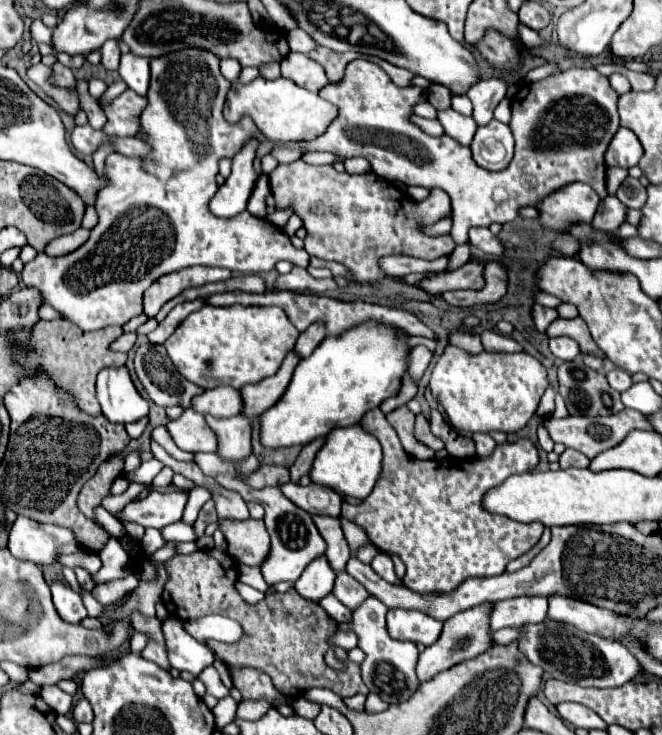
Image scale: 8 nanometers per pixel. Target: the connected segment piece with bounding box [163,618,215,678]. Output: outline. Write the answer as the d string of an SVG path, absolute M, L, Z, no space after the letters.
M171 618L163 622L163 636L167 646L169 664L177 670L187 670L195 678L213 664L215 656L205 642L191 638L179 618Z

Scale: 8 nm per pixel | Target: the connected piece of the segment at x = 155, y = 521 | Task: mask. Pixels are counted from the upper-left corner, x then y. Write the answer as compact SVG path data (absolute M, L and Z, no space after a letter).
M149 492L145 500L129 502L123 510L123 518L137 522L145 528L161 530L183 518L187 498L189 494L185 492L171 492L171 494Z

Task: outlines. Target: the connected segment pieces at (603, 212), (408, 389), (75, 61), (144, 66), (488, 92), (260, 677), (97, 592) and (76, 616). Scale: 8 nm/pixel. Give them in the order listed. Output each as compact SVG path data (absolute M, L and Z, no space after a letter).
M607 196L601 200L591 226L599 232L617 232L617 228L625 222L625 210L627 208L619 202L617 196Z
M405 374L403 386L401 386L399 394L393 396L393 398L389 398L389 400L385 400L385 402L381 404L381 410L387 414L387 412L391 412L391 410L395 410L395 408L399 408L399 406L403 406L403 404L407 404L415 394L417 394L417 384L409 378L409 374Z
M66 53L55 54L58 62L71 69L79 69L85 62L85 57L82 55L70 56Z
M123 54L119 64L119 76L127 82L131 90L145 96L149 90L149 60L137 54Z
M495 76L479 80L467 90L467 96L473 102L473 118L479 126L485 126L493 120L493 110L505 98L505 92L507 82Z
M231 666L231 678L235 688L241 692L245 700L269 700L273 706L283 702L283 696L275 690L271 684L271 678L255 668L233 668Z
M131 574L131 576L127 576L125 580L115 580L115 582L97 586L97 588L93 588L91 594L93 594L95 600L101 602L103 606L117 606L117 604L121 604L121 600L129 594L129 592L133 592L133 590L137 588L137 584L139 584L139 580Z
M51 582L51 594L53 594L53 604L55 604L57 614L69 624L79 624L87 616L81 594L69 588L67 584Z

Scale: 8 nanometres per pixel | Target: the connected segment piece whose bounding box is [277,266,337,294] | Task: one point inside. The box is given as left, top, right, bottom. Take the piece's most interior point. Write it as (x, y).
(298, 279)

